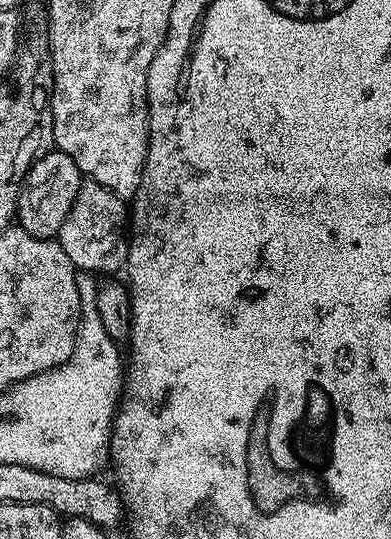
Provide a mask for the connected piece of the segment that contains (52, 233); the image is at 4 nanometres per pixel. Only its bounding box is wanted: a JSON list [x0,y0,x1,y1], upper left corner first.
[16,150,82,240]

